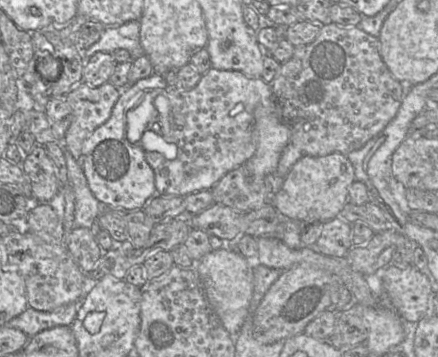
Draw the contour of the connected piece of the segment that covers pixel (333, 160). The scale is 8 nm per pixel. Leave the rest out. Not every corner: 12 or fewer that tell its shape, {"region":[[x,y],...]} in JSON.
{"region":[[347,156],[301,157],[273,205],[324,223],[348,202]]}

